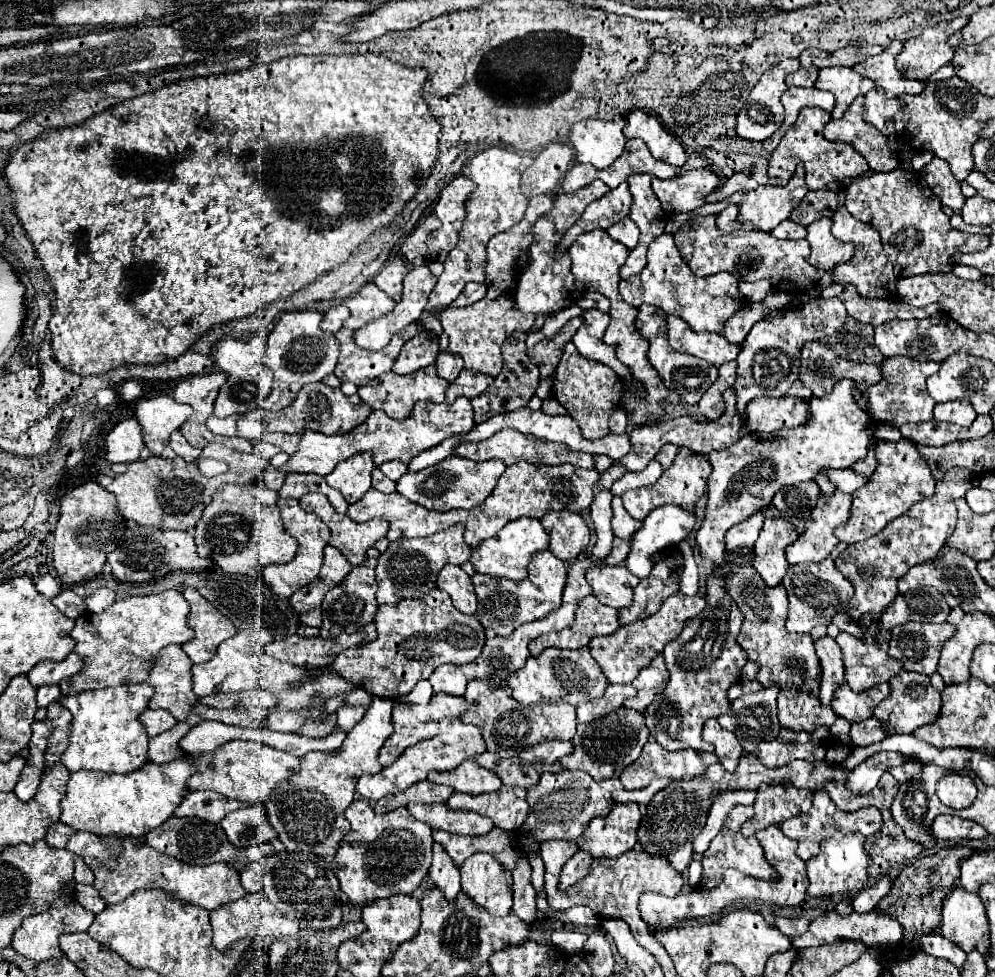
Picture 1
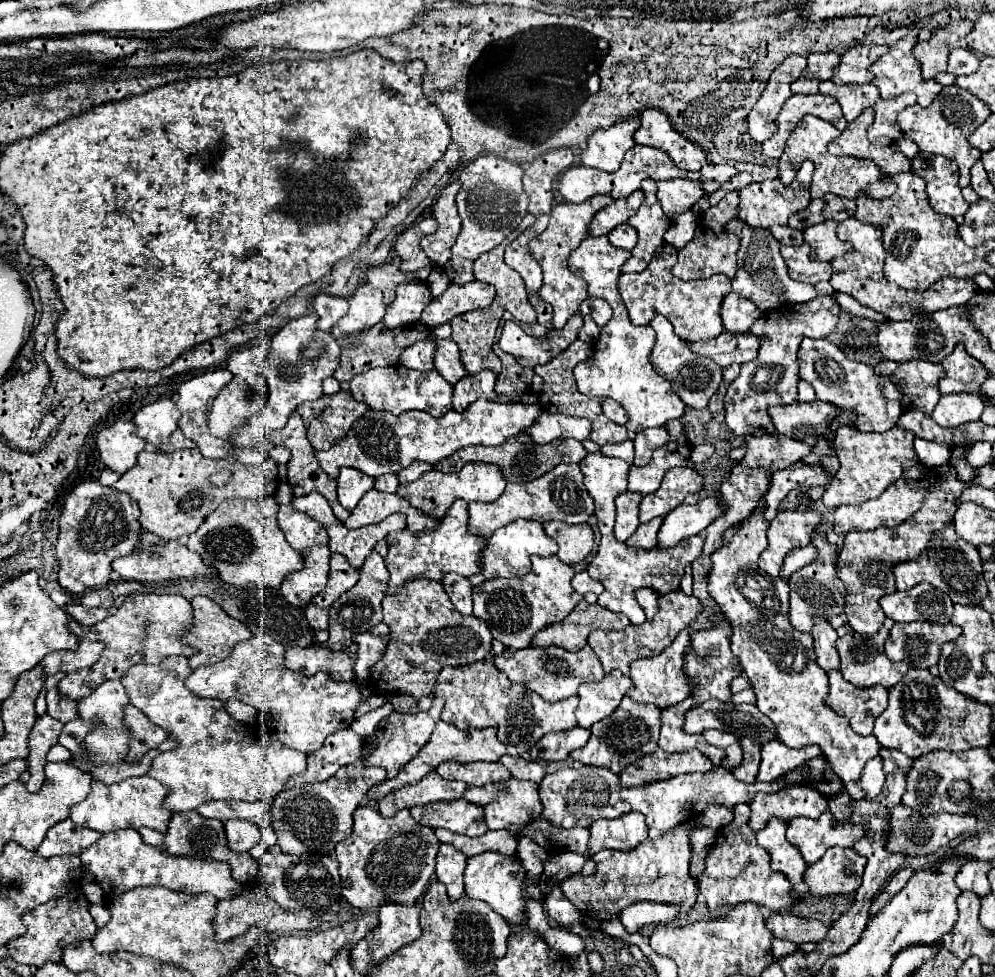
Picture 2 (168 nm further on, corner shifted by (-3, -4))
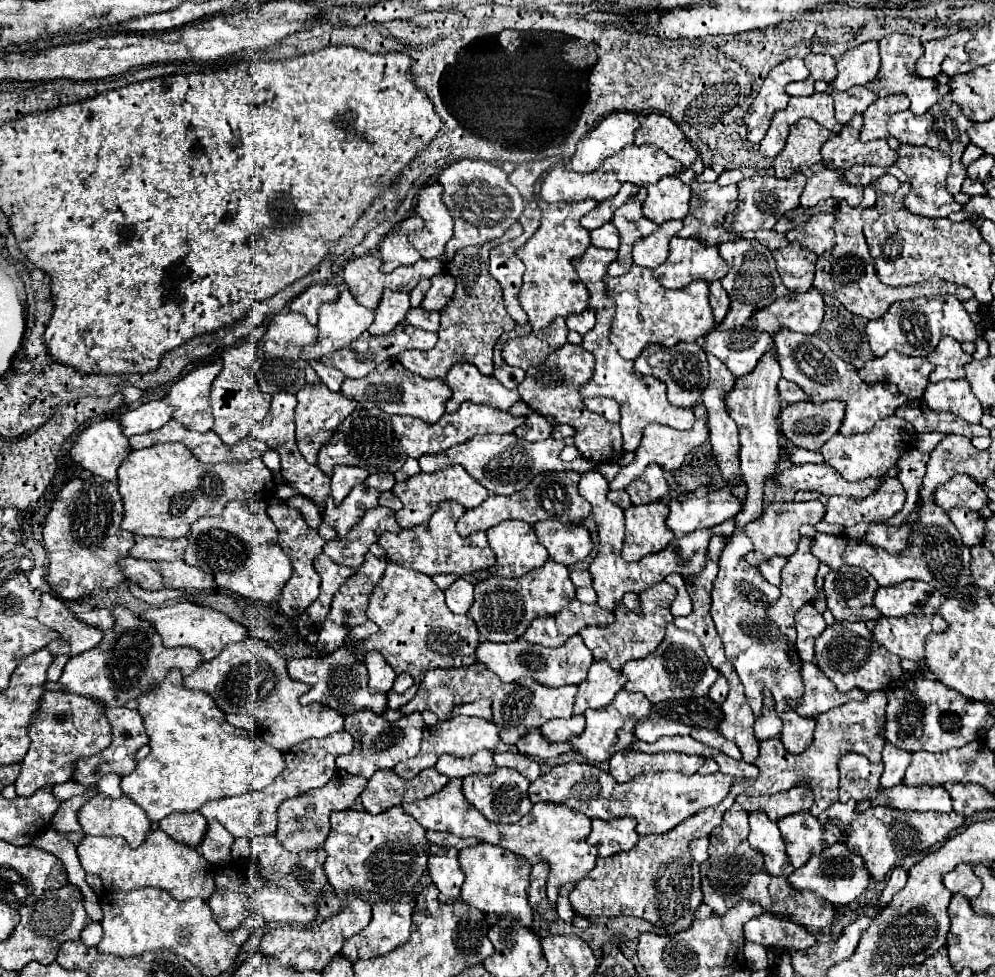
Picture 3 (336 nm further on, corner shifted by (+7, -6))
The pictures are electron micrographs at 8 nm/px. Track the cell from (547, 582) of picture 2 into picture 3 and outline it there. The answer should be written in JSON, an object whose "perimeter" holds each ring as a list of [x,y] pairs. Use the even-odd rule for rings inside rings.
{"perimeter":[[[548,560],[542,568],[534,568],[522,578],[490,578],[476,584],[476,600],[470,614],[478,626],[482,640],[512,642],[520,638],[530,622],[544,614],[556,614],[568,606],[576,594],[576,586],[570,580],[570,572],[564,564]]]}

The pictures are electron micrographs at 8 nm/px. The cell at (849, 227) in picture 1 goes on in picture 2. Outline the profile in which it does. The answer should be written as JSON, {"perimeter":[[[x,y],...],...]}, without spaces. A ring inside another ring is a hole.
{"perimeter":[[[848,218],[838,226],[838,238],[852,242],[852,250],[836,260],[832,260],[832,278],[830,284],[838,292],[850,294],[862,306],[868,306],[890,320],[910,320],[914,318],[916,310],[920,312],[936,312],[942,308],[952,308],[966,304],[972,292],[978,288],[972,278],[938,278],[936,284],[928,290],[904,290],[896,284],[888,282],[884,276],[884,246],[882,246],[882,232],[872,224],[862,224],[856,218]]]}

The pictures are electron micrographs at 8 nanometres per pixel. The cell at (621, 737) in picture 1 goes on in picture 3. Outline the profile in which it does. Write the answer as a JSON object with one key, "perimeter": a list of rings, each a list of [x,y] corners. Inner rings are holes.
{"perimeter":[[[620,690],[616,698],[610,702],[610,706],[602,710],[586,710],[586,728],[578,738],[572,738],[572,744],[578,754],[586,756],[592,762],[604,762],[610,760],[612,754],[630,750],[632,742],[636,740],[633,735],[634,724],[648,716],[651,703],[646,696],[640,692],[628,692]],[[636,706],[636,708],[634,708]]]}

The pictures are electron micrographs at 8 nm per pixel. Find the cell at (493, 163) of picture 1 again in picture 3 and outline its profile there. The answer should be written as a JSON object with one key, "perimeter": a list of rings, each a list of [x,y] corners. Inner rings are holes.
{"perimeter":[[[458,160],[440,172],[438,182],[444,188],[442,202],[450,208],[454,218],[454,236],[446,244],[446,254],[442,262],[454,258],[456,250],[464,246],[484,244],[494,238],[500,238],[520,218],[524,210],[524,202],[518,190],[508,182],[508,174],[500,166],[484,160]]]}

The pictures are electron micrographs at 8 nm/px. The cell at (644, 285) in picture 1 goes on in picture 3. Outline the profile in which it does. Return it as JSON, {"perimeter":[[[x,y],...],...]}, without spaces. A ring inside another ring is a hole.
{"perimeter":[[[632,264],[626,274],[606,278],[606,294],[614,298],[610,342],[616,344],[620,356],[628,360],[636,360],[650,344],[676,346],[678,342],[696,342],[696,338],[706,336],[716,326],[708,304],[706,282],[692,282],[680,290],[666,290],[656,282],[650,268]]]}

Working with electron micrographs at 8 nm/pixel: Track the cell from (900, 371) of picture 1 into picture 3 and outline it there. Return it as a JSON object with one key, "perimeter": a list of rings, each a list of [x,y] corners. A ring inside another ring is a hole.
{"perimeter":[[[898,352],[884,354],[882,358],[874,358],[864,364],[864,368],[858,370],[858,376],[864,382],[894,382],[902,394],[908,396],[910,402],[916,402],[922,398],[928,376],[934,370],[934,364],[930,364],[926,358],[914,358]]]}

